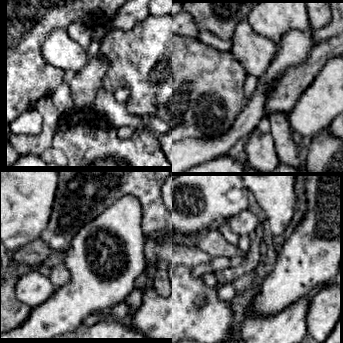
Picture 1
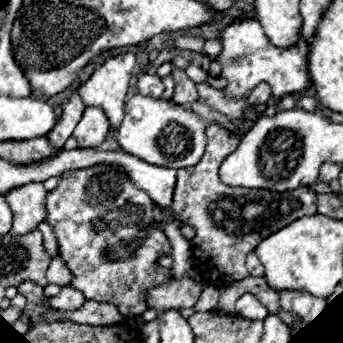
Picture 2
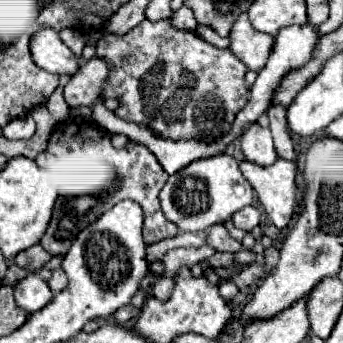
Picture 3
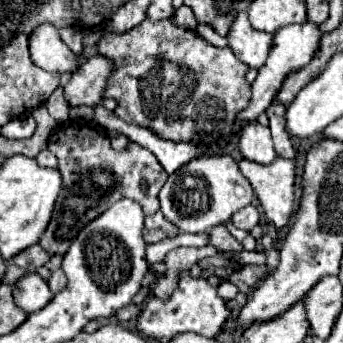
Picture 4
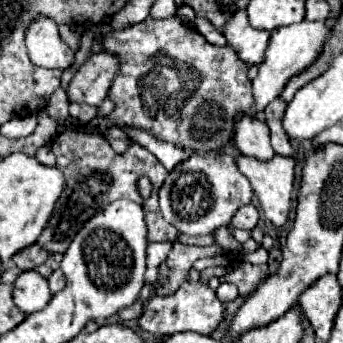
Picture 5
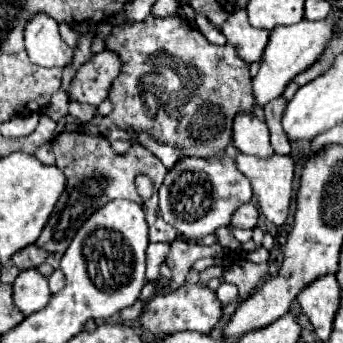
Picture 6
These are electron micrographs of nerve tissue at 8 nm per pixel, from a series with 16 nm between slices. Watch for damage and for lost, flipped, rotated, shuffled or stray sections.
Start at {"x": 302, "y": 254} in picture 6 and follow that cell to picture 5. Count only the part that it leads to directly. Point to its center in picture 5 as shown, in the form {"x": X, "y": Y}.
{"x": 342, "y": 187}

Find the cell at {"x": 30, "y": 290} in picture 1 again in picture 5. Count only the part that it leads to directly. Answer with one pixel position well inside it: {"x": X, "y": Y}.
{"x": 32, "y": 293}

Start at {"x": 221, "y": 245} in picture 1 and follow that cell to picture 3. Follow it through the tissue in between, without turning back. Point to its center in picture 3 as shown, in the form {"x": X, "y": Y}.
{"x": 218, "y": 238}

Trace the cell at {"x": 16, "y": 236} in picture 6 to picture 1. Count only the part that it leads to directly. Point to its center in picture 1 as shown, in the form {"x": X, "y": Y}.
{"x": 17, "y": 205}

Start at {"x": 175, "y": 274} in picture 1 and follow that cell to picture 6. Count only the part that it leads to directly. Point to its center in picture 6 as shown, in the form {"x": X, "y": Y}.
{"x": 193, "y": 307}

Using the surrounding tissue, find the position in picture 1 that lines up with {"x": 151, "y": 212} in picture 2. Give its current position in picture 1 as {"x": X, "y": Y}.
{"x": 165, "y": 122}

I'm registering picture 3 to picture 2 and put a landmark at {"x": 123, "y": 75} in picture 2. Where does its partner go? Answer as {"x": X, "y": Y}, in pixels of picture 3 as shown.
{"x": 274, "y": 207}

